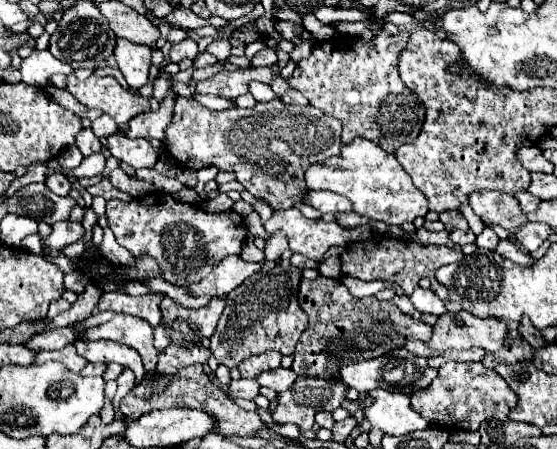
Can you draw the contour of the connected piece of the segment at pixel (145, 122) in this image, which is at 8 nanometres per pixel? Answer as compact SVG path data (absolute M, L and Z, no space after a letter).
M169 88L167 96L161 100L161 108L155 112L143 112L141 116L135 116L129 122L129 132L125 132L129 138L165 138L165 128L171 126L173 120L173 106L175 106L177 94Z

